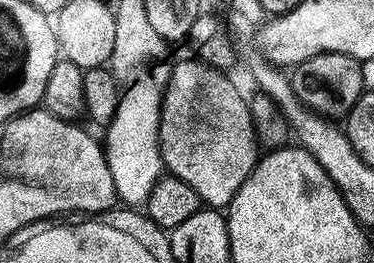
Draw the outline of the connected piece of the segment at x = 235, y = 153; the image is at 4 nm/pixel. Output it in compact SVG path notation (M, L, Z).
M188 56L184 62L175 62L167 86L163 90L163 103L159 117L159 154L163 157L166 173L179 177L197 192L211 208L226 208L233 196L245 184L249 172L257 161L255 129L248 99L226 78L222 69L206 66L204 62Z

